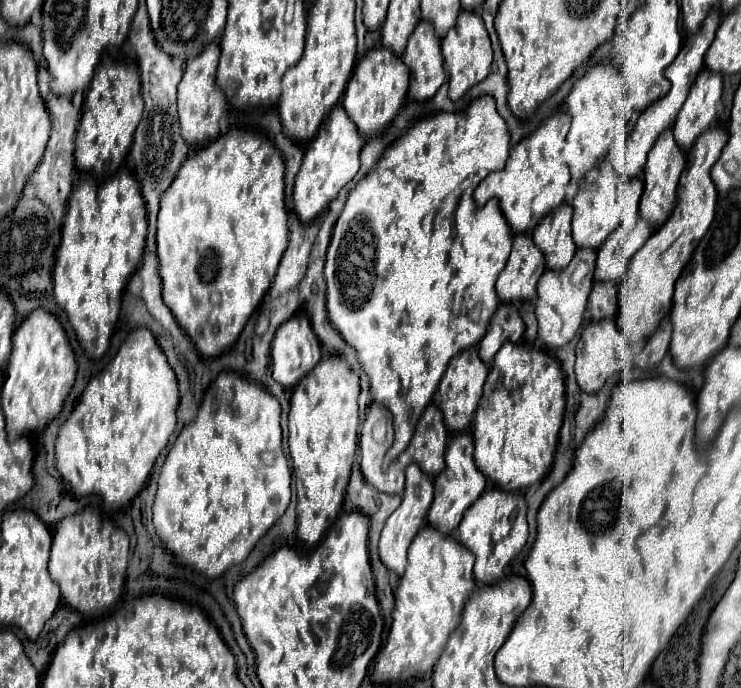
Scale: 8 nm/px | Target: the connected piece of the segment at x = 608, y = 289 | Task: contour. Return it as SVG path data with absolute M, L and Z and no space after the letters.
M595 282L587 302L587 310L591 322L613 318L617 314L617 286L613 282Z

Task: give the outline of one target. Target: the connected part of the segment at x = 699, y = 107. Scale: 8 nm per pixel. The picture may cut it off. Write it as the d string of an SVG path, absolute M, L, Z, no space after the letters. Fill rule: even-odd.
M703 70L695 80L677 120L673 134L683 150L689 150L693 142L703 134L717 116L717 104L723 92L723 76Z

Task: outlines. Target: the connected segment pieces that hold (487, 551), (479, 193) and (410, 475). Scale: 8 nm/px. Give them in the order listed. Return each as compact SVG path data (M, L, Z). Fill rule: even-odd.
M489 490L465 512L461 520L459 542L475 554L475 578L493 584L503 578L505 566L521 552L527 542L527 504L523 494L505 494L503 490Z
M559 112L545 120L531 136L523 138L517 146L511 148L509 160L503 169L489 174L475 189L474 199L478 207L491 198L498 199L501 212L513 234L525 234L533 230L549 210L557 208L565 200L571 176L561 150L569 122L569 114L565 112Z
M409 466L407 468L407 478L405 478L403 500L401 500L399 508L385 522L385 528L383 528L381 538L379 538L379 558L385 564L385 568L389 572L397 574L399 578L405 572L405 566L407 566L407 548L409 548L411 540L415 538L415 534L425 526L425 516L427 516L427 510L429 510L431 502L433 502L433 482L431 482L431 478L425 476L417 466Z

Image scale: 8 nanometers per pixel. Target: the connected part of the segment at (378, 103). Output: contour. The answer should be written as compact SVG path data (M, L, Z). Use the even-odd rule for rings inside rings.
M379 46L367 52L367 58L363 58L355 70L353 76L347 82L343 106L351 120L357 126L357 132L365 138L379 136L397 116L401 110L405 96L407 96L407 84L409 84L409 70L405 70L405 64L399 56L395 56L391 50Z

